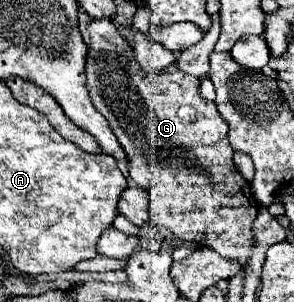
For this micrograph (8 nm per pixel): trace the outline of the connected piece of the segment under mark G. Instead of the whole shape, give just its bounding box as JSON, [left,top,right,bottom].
[86,18,258,264]

